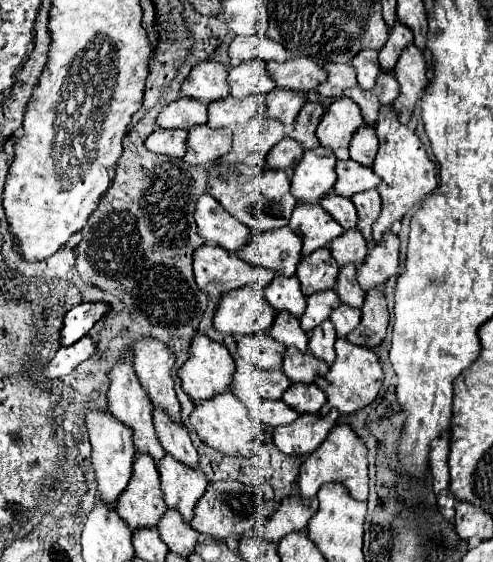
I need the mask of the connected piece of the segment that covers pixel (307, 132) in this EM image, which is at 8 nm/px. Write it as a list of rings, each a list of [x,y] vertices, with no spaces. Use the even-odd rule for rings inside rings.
[[[306,101],[304,107],[300,109],[298,117],[296,117],[296,123],[294,123],[294,129],[292,129],[290,137],[294,141],[298,141],[306,151],[316,149],[320,145],[318,137],[316,137],[316,127],[320,123],[322,113],[324,113],[324,107],[320,103]]]

